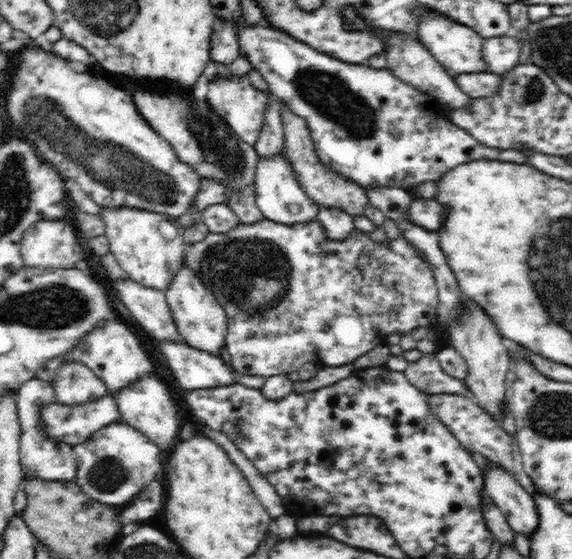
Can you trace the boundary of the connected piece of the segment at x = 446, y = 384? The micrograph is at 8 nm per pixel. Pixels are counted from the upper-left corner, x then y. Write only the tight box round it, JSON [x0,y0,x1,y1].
[404,354,470,396]

